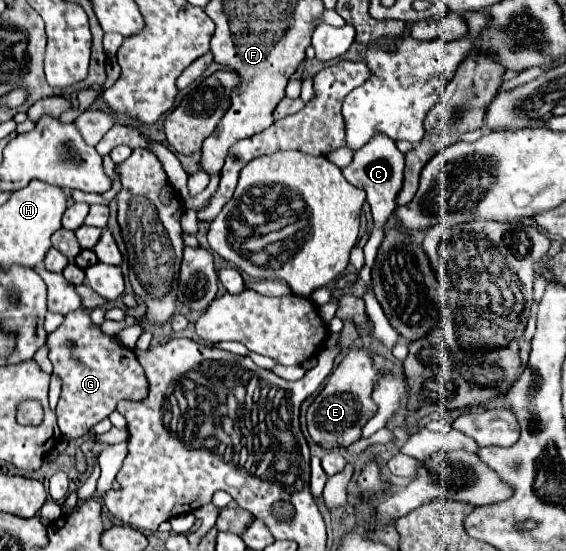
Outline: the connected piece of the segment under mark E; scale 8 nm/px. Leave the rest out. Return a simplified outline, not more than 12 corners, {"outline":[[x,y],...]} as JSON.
{"outline":[[345,354],[307,410],[315,444],[359,440],[377,412],[377,366]]}

